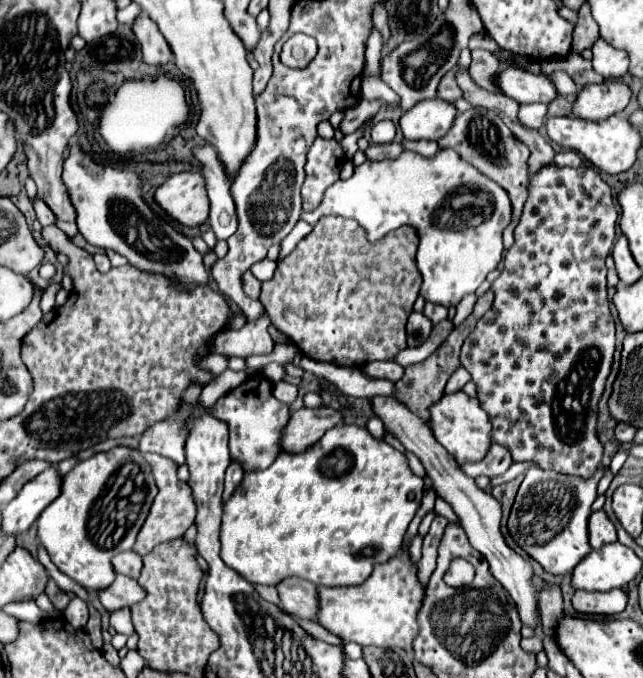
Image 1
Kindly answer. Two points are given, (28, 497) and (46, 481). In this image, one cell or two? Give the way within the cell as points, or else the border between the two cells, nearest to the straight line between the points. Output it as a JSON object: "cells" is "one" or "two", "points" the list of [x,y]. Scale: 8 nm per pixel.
{"cells":"one","points":[[37,490]]}

